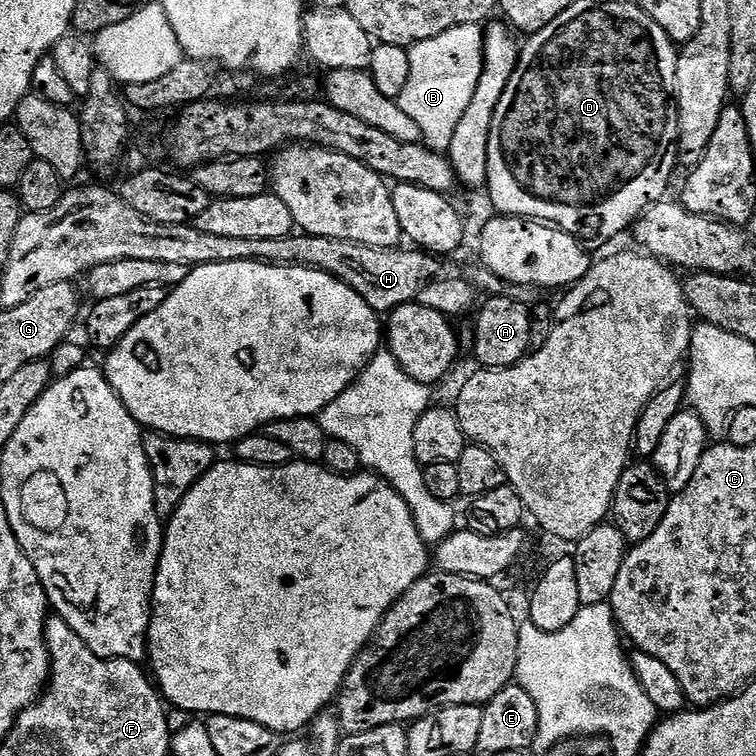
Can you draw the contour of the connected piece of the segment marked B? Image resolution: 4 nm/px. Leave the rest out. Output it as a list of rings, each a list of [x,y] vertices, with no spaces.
[[[463,24],[454,26],[438,38],[423,40],[408,48],[408,61],[410,62],[410,78],[406,82],[406,90],[398,93],[398,103],[402,110],[414,122],[418,122],[423,143],[435,152],[447,153],[450,142],[454,138],[454,130],[458,130],[458,122],[462,122],[462,116],[466,114],[466,108],[474,98],[474,92],[478,90],[478,78],[482,78],[484,69],[484,28],[478,24]]]

